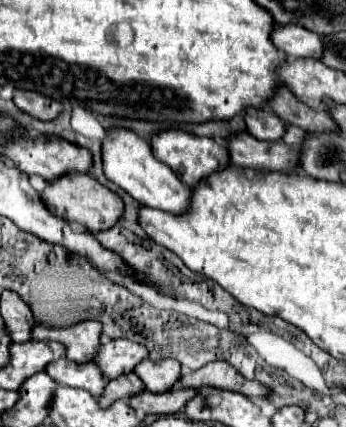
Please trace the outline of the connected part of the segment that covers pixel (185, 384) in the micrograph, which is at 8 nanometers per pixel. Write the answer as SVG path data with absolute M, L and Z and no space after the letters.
M224 360L208 362L202 368L190 372L190 374L184 374L178 380L178 384L180 384L180 388L200 388L202 384L208 384L208 386L214 386L220 390L240 392L250 398L264 398L268 394L268 390L264 386L260 386L258 382L246 380Z

